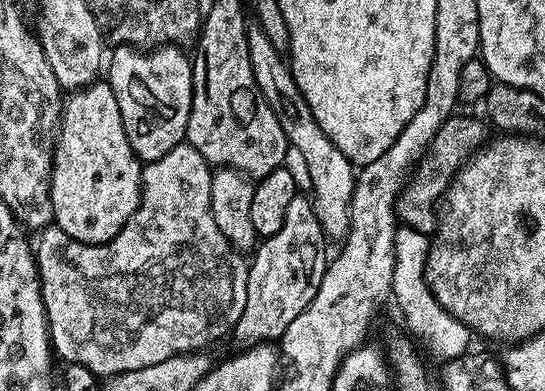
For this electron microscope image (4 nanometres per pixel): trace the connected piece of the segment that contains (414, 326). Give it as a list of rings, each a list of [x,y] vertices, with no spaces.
[[[405,226],[399,227],[394,239],[394,249],[396,250],[396,266],[392,270],[392,293],[393,303],[398,303],[398,308],[402,311],[402,316],[406,319],[406,324],[415,332],[413,335],[419,341],[423,340],[428,347],[434,348],[434,352],[442,362],[454,360],[457,356],[466,355],[471,347],[470,339],[472,333],[470,328],[464,326],[432,294],[432,290],[426,281],[426,258],[430,255],[432,247],[427,233],[417,232],[414,228]]]

